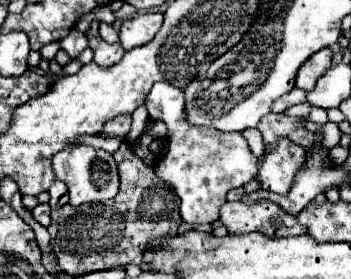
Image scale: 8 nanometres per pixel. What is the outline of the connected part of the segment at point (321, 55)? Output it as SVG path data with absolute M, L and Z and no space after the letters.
M322 48L320 52L312 54L312 58L308 58L308 62L304 62L304 66L300 66L298 74L296 74L296 88L300 90L312 90L318 82L318 78L332 66L332 50L330 48Z

